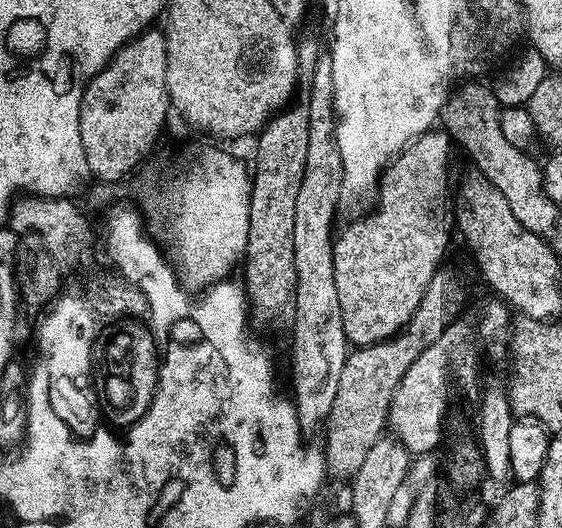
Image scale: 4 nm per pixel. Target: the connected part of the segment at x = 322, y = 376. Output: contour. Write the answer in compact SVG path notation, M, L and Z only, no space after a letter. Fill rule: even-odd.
M319 65L310 80L308 160L304 164L300 192L296 195L296 232L292 232L296 252L296 316L292 327L294 343L290 346L290 374L294 377L292 405L297 425L303 431L314 430L317 426L319 429L330 417L336 387L340 385L340 371L344 369L348 353L336 293L336 272L332 268L336 237L334 213L340 210L342 165L334 139L334 89L329 65Z

